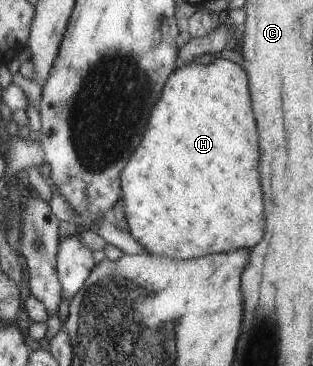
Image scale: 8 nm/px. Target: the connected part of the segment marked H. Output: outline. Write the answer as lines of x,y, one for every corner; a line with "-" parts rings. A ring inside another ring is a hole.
222,57
209,64
192,63
175,69
153,106
141,146
121,170
120,198
128,222
127,231
151,255
165,254
177,260
179,256
199,258
241,246
253,248
263,238
263,194
257,172
259,140
247,74
243,70
239,64

